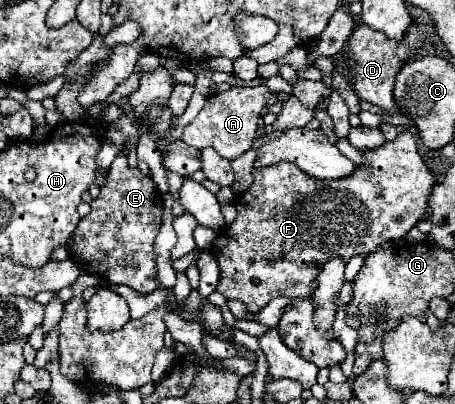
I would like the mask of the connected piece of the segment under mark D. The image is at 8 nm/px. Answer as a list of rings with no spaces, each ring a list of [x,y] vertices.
[[[410,25],[406,37],[396,43],[396,41],[390,41],[384,33],[376,33],[372,31],[370,27],[356,27],[354,35],[350,37],[348,41],[348,59],[350,59],[350,69],[344,73],[348,83],[352,85],[354,93],[364,99],[364,101],[370,101],[382,109],[386,109],[388,115],[394,115],[398,113],[398,107],[394,103],[394,97],[392,97],[392,89],[394,89],[394,77],[398,75],[402,63],[412,55],[412,51],[418,49],[418,43],[424,39],[422,35],[422,25]]]

